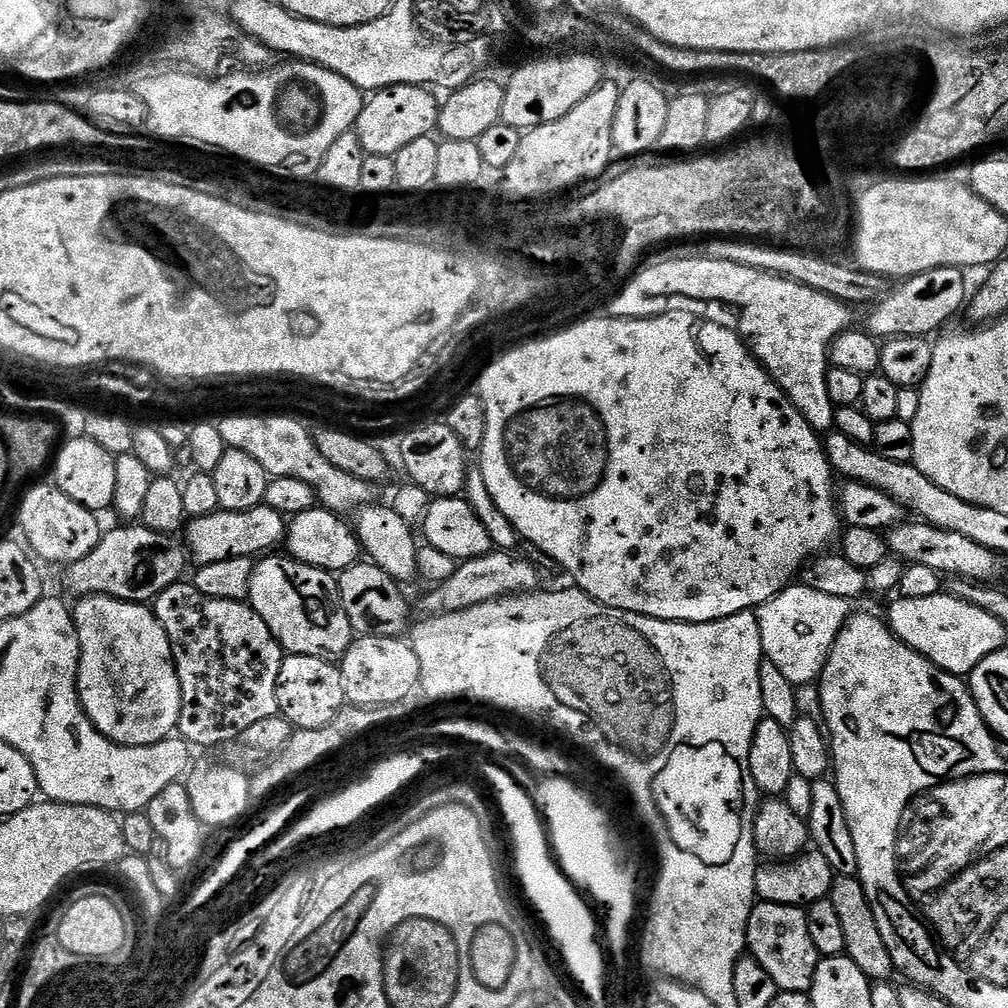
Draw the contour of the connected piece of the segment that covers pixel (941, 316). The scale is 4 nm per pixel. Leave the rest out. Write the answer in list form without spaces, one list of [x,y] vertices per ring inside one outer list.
[[[935,268],[917,276],[907,277],[904,284],[867,309],[867,331],[877,338],[893,336],[927,336],[939,333],[944,323],[959,310],[968,296],[965,273],[959,268]]]

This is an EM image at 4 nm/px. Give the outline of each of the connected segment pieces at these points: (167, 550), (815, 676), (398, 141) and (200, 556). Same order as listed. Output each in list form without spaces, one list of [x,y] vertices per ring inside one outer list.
[[[143,526],[120,527],[124,528],[116,528],[113,532],[105,531],[98,546],[86,558],[63,569],[64,584],[73,592],[73,597],[109,596],[119,600],[129,600],[132,604],[147,605],[185,579],[184,571],[187,570],[188,564],[190,565],[190,556],[183,543],[175,544],[171,535],[161,535]]]
[[[802,582],[793,583],[755,609],[762,634],[765,660],[774,662],[791,684],[815,685],[828,661],[830,650],[850,615],[849,601],[810,590]]]
[[[399,84],[373,92],[364,101],[364,109],[356,119],[355,132],[370,156],[395,156],[402,146],[414,142],[414,138],[433,135],[440,122],[440,104],[424,86]]]
[[[265,503],[254,510],[242,512],[219,511],[206,514],[206,518],[188,520],[186,548],[197,565],[213,564],[230,558],[260,558],[285,543],[288,534],[288,520],[278,510],[268,508]]]

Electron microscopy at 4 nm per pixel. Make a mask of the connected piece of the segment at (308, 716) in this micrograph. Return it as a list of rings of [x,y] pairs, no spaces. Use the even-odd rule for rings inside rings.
[[[285,655],[278,674],[276,697],[279,715],[285,716],[296,730],[318,730],[330,726],[330,722],[334,722],[336,715],[346,707],[339,667],[332,660],[323,660],[320,656]]]

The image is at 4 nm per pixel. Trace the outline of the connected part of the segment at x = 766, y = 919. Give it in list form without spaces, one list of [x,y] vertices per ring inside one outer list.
[[[760,902],[750,914],[747,951],[762,965],[762,970],[770,973],[770,978],[774,978],[781,992],[812,991],[816,967],[822,957],[810,938],[807,920],[808,914],[803,907],[786,904]]]

